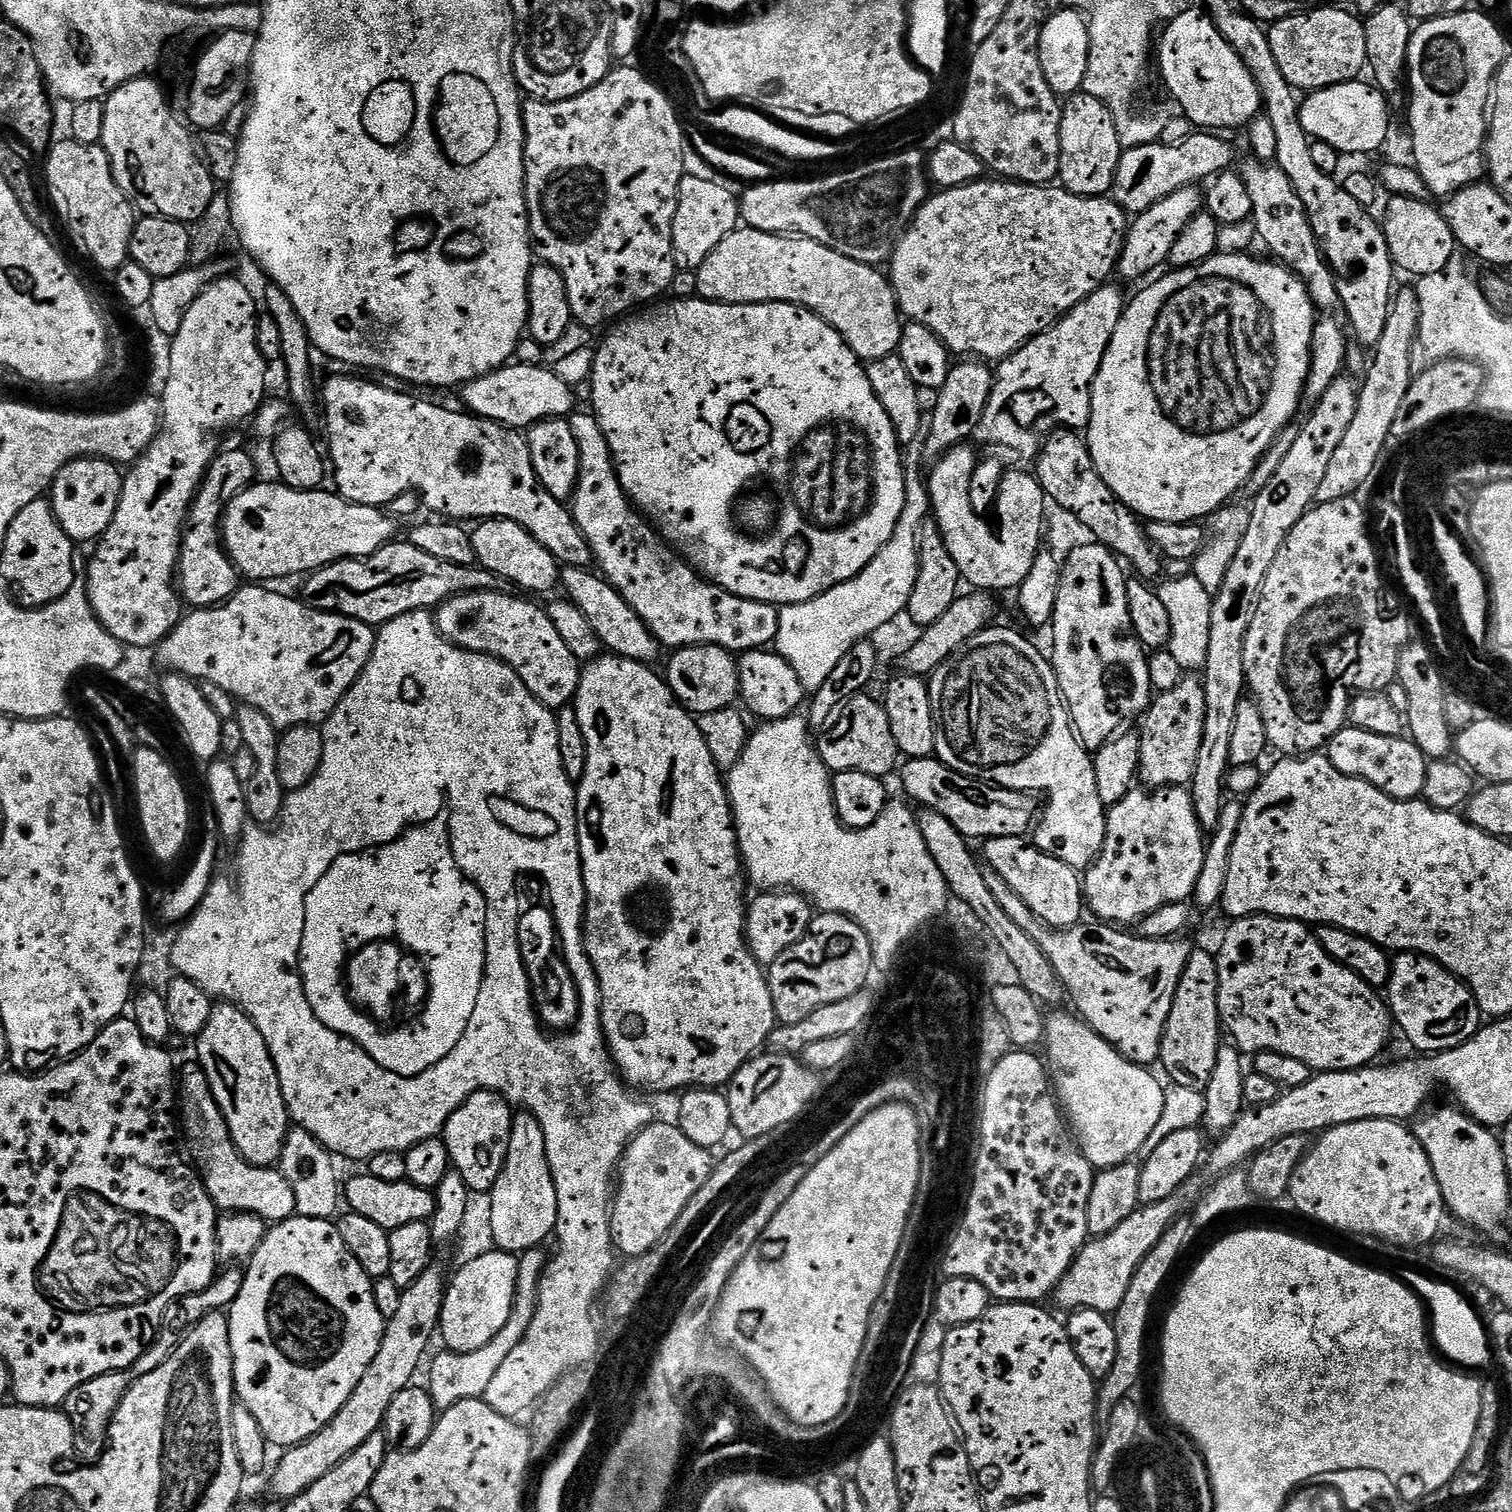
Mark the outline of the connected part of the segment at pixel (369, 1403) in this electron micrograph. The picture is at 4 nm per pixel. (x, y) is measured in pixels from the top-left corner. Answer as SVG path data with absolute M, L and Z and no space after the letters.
M430 1266L409 1288L402 1291L402 1303L398 1306L398 1314L386 1321L384 1337L378 1346L378 1354L374 1362L362 1374L362 1382L354 1386L354 1394L346 1398L346 1406L334 1414L334 1418L318 1434L314 1434L306 1442L296 1444L283 1453L284 1456L271 1469L272 1492L280 1499L280 1502L292 1500L298 1494L302 1494L314 1482L318 1482L324 1474L334 1470L342 1458L350 1458L370 1434L381 1431L384 1427L386 1410L390 1410L390 1402L402 1390L406 1390L413 1383L416 1371L420 1368L420 1359L428 1348L432 1336L437 1335L440 1327L440 1311L444 1305L446 1291L446 1276Z

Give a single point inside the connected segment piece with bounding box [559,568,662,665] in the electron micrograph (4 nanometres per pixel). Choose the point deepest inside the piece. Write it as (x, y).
(621, 632)

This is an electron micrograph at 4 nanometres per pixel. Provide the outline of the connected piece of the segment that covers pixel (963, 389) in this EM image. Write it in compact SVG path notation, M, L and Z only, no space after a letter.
M953 363L950 374L946 378L946 386L942 386L934 396L936 405L932 408L932 424L930 423L928 437L924 443L925 457L939 458L951 448L959 448L965 442L971 441L968 440L971 436L977 435L982 414L986 410L986 402L992 393L993 383L994 372L987 363Z

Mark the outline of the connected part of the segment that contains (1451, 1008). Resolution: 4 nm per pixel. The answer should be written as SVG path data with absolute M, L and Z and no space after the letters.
M1401 952L1392 961L1392 973L1386 989L1386 1003L1395 1027L1404 1031L1404 1036L1420 1054L1435 1054L1462 1046L1482 1026L1482 1013L1472 990L1464 981L1443 968L1437 960L1422 956L1419 952Z

